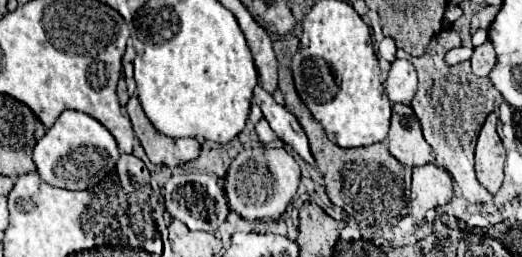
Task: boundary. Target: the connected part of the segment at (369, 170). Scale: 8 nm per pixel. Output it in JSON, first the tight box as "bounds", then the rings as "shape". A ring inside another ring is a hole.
{"bounds":[273,35,407,227],"shape":[[[295,35],[283,37],[279,41],[273,41],[273,51],[279,61],[279,89],[285,97],[285,109],[291,111],[301,127],[305,129],[311,145],[311,153],[317,161],[319,171],[325,179],[325,191],[333,205],[339,205],[351,215],[361,227],[381,227],[389,223],[397,223],[407,213],[407,199],[405,199],[405,181],[403,181],[403,165],[397,159],[391,159],[391,153],[385,143],[375,143],[367,147],[355,147],[355,149],[343,149],[331,143],[323,131],[323,127],[313,119],[313,115],[307,111],[303,101],[299,99],[293,77],[291,77],[291,57],[299,47],[299,39]]]}

